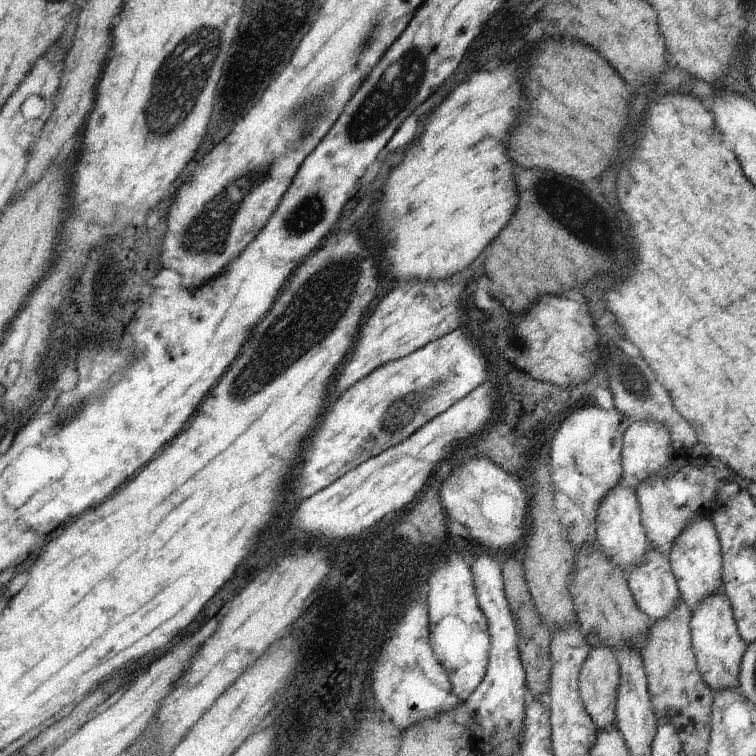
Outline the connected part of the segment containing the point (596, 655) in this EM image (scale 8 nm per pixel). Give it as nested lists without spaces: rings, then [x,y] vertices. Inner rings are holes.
[[[599,646],[591,649],[590,657],[585,661],[580,674],[580,693],[587,712],[601,732],[617,728],[616,708],[621,676],[622,668],[617,653],[611,647]]]

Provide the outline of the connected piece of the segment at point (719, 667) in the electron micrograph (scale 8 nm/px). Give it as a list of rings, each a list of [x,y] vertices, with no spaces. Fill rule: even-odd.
[[[716,591],[707,597],[706,601],[692,612],[689,625],[694,657],[697,659],[698,670],[706,685],[711,691],[738,689],[738,672],[747,644],[738,634],[733,608],[725,594]]]

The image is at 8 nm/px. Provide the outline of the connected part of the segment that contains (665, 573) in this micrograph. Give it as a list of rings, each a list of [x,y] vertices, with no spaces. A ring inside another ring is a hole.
[[[656,547],[646,554],[646,560],[626,574],[639,608],[651,618],[651,622],[669,618],[683,601],[678,578],[672,569],[670,558]]]

